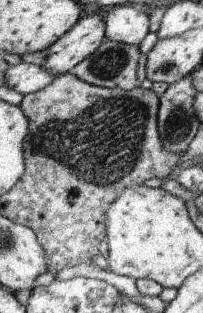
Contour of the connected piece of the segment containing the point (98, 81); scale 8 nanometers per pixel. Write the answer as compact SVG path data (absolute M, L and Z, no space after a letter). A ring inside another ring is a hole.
M105 40L95 53L71 69L77 78L94 86L131 91L137 88L139 46Z

